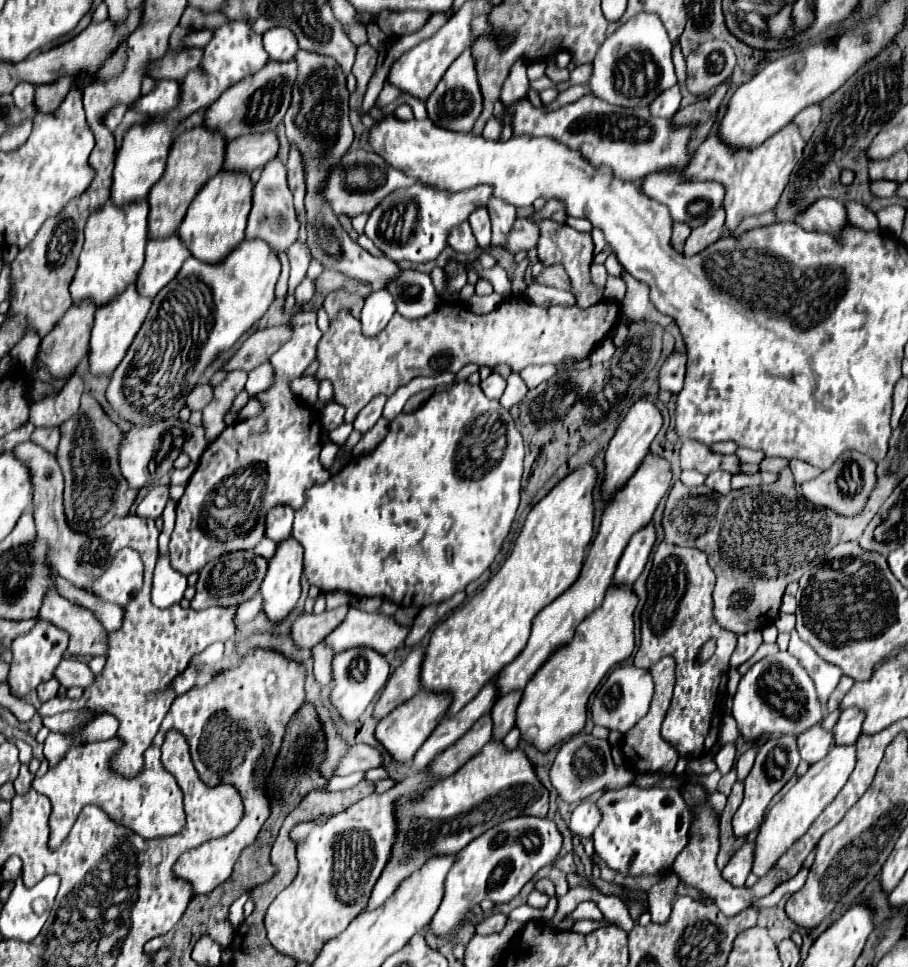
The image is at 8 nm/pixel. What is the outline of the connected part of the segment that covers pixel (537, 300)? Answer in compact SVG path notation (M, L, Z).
M529 285L525 297L533 305L573 305L575 297L567 291L545 287L545 285Z

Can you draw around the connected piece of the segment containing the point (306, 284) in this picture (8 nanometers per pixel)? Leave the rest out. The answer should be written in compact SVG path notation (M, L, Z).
M303 279L299 283L299 287L295 289L295 301L297 301L297 307L303 307L305 303L309 303L315 295L315 283L311 279Z

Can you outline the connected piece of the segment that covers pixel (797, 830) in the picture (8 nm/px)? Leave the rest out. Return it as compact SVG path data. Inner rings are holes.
M855 745L833 747L825 759L811 765L807 773L789 789L789 793L769 809L755 839L755 853L753 853L755 857L751 871L757 877L763 877L769 871L769 867L773 867L773 863L777 863L777 859L785 851L789 851L791 843L797 841L811 827L811 823L821 815L821 811L835 799L835 795L847 783L853 767L855 767Z

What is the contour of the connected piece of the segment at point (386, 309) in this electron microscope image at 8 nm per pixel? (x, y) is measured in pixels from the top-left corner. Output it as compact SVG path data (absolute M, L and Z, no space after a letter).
M375 291L365 299L365 307L361 311L361 333L365 337L377 335L385 329L389 319L395 313L395 303L391 293L387 291Z

